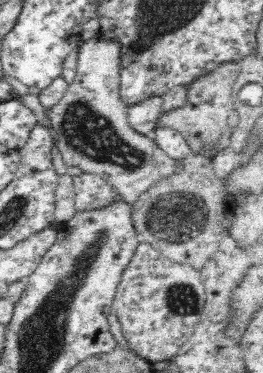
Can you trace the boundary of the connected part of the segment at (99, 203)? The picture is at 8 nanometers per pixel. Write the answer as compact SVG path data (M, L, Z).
M83 172L72 179L77 212L101 210L118 200L118 194L113 187L98 175Z

